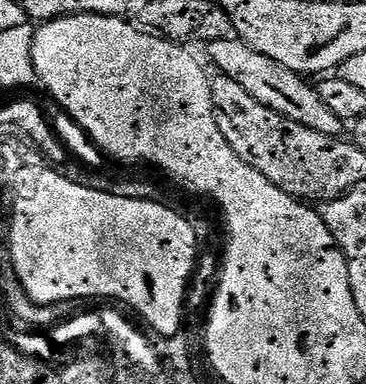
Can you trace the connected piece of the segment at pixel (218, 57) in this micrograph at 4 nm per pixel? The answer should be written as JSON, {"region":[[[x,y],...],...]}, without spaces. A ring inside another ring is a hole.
{"region":[[[236,36],[231,39],[210,42],[208,43],[207,50],[209,50],[210,60],[221,69],[218,71],[224,77],[235,80],[235,84],[239,84],[239,88],[243,88],[243,92],[251,92],[251,96],[255,96],[255,100],[259,100],[259,104],[279,112],[279,116],[287,116],[287,120],[295,120],[323,136],[339,138],[346,133],[346,123],[341,122],[339,116],[335,116],[335,112],[331,112],[331,108],[327,108],[327,104],[323,104],[323,98],[319,96],[317,86],[314,83],[309,83],[312,81],[308,77],[283,68],[283,64],[275,64],[275,60],[271,60],[271,56],[263,56],[263,52],[257,52],[255,48],[251,48]]]}

